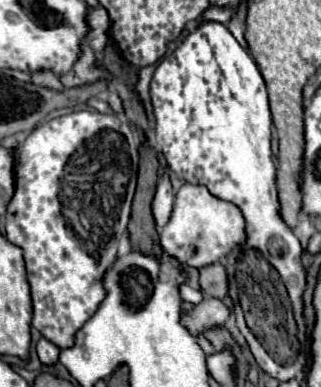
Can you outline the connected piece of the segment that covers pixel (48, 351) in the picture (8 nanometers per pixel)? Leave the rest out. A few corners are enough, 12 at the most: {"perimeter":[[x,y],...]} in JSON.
{"perimeter":[[48,339],[36,345],[44,365],[58,363],[60,349]]}

